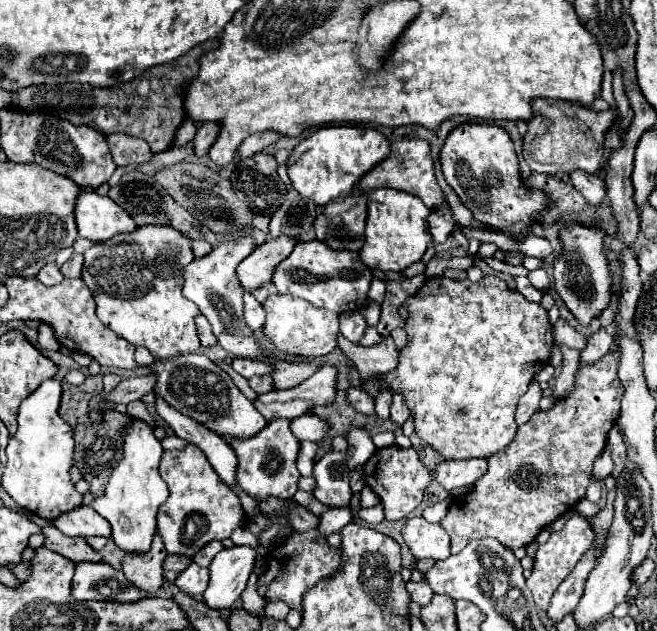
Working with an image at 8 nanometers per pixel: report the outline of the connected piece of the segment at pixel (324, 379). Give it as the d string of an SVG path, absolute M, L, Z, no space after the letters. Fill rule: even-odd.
M323 364L309 380L285 390L257 396L257 410L271 422L275 418L297 418L313 406L331 406L337 398L337 366Z

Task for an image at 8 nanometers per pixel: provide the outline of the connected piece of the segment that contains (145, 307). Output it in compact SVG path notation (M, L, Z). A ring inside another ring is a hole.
M145 224L137 226L137 232L117 234L111 240L97 242L89 252L85 252L83 264L83 282L89 286L95 302L97 302L97 316L99 320L115 330L119 336L129 340L135 346L145 346L155 360L169 360L179 354L189 354L199 350L197 338L197 324L195 318L201 314L197 306L183 296L181 288L181 272L189 260L193 260L191 238L167 224Z

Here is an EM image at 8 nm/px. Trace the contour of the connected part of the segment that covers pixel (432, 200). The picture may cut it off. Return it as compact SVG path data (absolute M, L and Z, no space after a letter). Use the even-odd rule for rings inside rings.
M399 140L399 142L393 142L389 158L385 158L375 168L371 168L369 174L365 174L357 182L357 188L361 192L371 192L371 190L377 190L377 188L403 190L403 192L419 196L421 202L427 208L435 208L435 206L441 206L445 202L445 196L443 196L443 192L441 192L441 188L435 180L435 174L433 174L429 142L425 142L425 140Z

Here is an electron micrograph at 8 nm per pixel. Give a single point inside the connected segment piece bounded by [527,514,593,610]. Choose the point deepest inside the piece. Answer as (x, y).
(554, 560)

